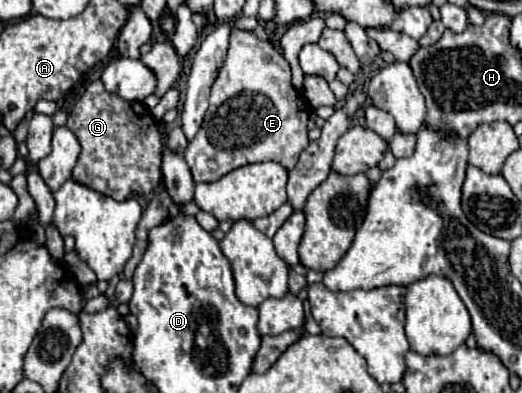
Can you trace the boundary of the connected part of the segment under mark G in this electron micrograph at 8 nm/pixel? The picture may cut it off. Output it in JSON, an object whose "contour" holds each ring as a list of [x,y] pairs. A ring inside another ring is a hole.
{"contour":[[[100,80],[92,82],[74,110],[68,114],[68,128],[78,138],[82,152],[72,178],[114,200],[130,196],[146,196],[160,182],[162,140],[156,122],[142,102],[122,102],[116,94],[108,94]]]}

